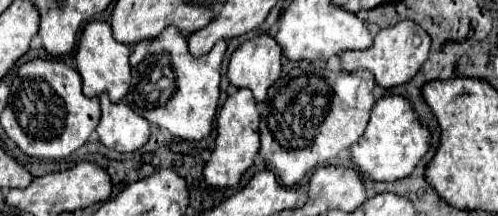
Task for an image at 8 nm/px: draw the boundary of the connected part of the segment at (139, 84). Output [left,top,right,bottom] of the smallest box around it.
[123,25,227,141]

